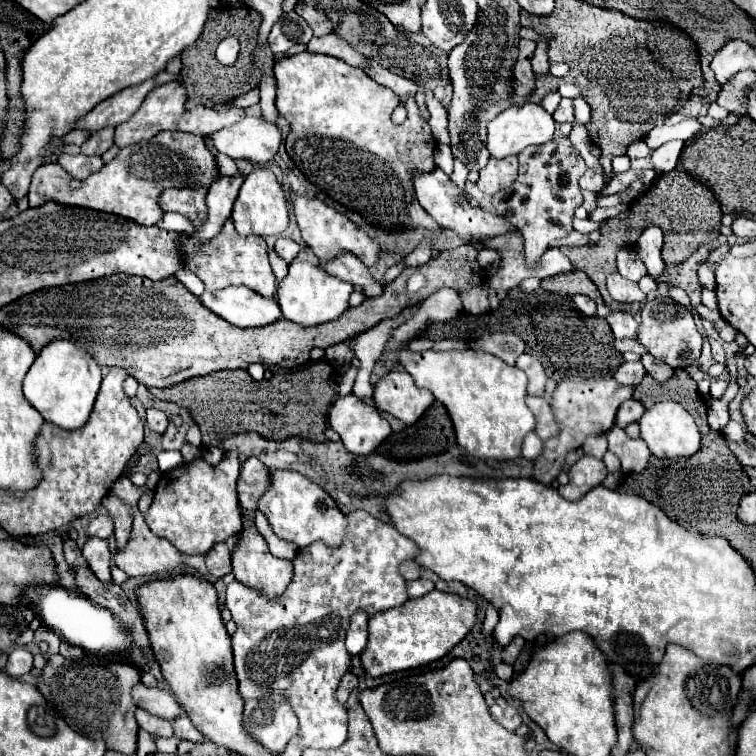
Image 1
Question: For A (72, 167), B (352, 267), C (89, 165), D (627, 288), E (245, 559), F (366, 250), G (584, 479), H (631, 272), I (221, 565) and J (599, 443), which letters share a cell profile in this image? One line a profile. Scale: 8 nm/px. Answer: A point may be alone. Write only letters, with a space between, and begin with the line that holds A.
A C
B
D
E
F
G
H
I
J

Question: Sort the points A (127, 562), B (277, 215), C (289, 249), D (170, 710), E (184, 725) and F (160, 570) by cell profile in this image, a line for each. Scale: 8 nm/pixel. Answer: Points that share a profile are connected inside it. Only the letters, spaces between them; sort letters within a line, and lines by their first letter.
A F
B
C
D
E

